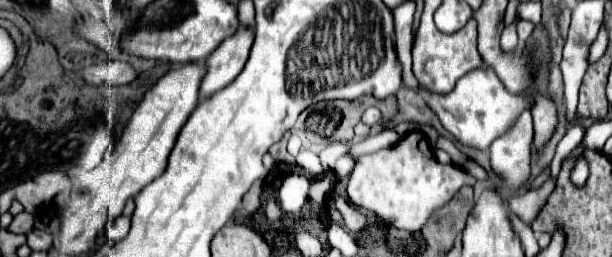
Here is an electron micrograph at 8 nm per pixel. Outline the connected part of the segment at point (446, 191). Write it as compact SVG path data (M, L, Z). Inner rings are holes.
M411 131L389 149L361 155L349 177L347 195L351 205L375 213L393 227L419 231L435 209L443 207L463 185L473 183L475 177L457 165L441 165L433 155L431 145L425 141L425 135L421 131Z

